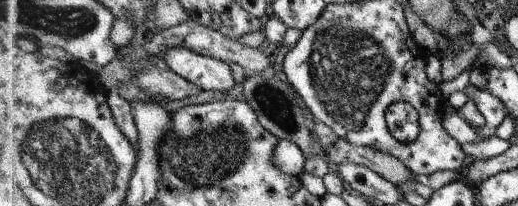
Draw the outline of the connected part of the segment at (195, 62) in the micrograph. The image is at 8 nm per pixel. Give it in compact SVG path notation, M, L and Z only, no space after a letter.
M172 49L163 62L203 91L218 90L225 94L235 88L235 72L227 62L198 54L193 49Z

